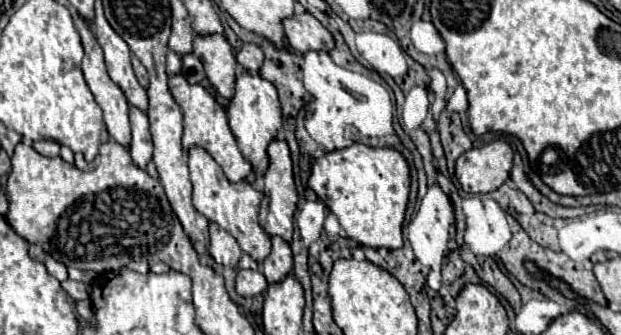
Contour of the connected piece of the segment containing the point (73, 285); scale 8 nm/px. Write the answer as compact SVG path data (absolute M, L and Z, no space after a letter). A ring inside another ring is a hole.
M65 279L65 281L61 283L61 287L63 287L63 289L69 293L69 297L71 297L71 299L75 299L75 301L89 299L89 295L91 295L91 287L89 287L89 285L85 285L85 283L81 283L81 281Z

